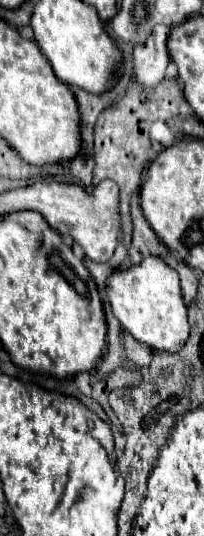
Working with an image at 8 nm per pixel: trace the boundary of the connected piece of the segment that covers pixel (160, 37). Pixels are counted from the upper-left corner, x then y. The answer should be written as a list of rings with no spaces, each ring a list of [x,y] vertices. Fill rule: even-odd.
[[[154,28],[154,32],[146,38],[144,44],[138,44],[138,48],[134,48],[134,74],[138,76],[138,82],[142,86],[156,86],[160,84],[166,66],[170,64],[170,56],[168,56],[168,34],[170,28]]]

